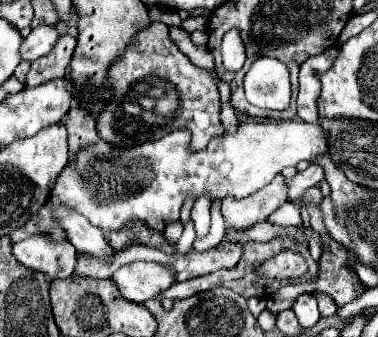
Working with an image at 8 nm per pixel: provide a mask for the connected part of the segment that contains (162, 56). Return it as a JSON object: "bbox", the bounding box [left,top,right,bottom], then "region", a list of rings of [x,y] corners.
{"bbox":[97,23,223,149],"region":[[[151,23],[145,31],[137,33],[133,45],[127,49],[121,61],[117,61],[111,67],[111,73],[107,77],[113,93],[113,99],[109,101],[107,109],[101,111],[97,117],[97,131],[99,137],[115,147],[129,147],[143,143],[147,139],[163,137],[165,133],[187,127],[191,131],[191,147],[193,149],[205,149],[209,139],[223,133],[223,125],[219,119],[219,91],[217,85],[207,69],[195,67],[169,39],[169,27],[165,23]]]}

